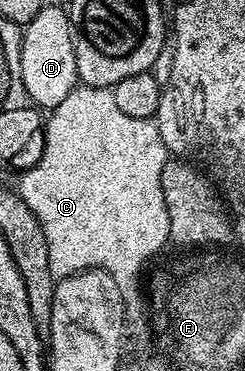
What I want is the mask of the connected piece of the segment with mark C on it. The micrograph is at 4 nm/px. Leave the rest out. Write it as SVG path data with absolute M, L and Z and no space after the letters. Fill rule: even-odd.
M76 87L45 118L42 152L34 165L16 184L16 192L36 215L44 231L48 267L55 279L70 277L86 269L103 269L116 275L125 290L130 312L140 311L134 276L139 265L158 246L170 241L168 207L164 207L162 172L168 160L168 150L160 139L157 120L132 119L116 107L113 88L83 91Z

